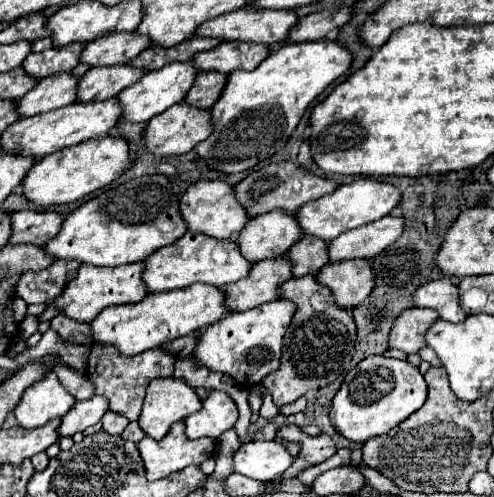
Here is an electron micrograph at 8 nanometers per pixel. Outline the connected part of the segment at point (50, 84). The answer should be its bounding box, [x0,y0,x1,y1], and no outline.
[16,73,78,117]

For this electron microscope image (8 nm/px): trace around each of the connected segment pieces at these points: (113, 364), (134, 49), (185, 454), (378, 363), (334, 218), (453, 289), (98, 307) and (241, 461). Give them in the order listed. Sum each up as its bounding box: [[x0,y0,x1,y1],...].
[[88,345,174,421],[80,33,150,67],[138,421,214,481],[332,355,428,443],[296,179,400,241],[414,277,466,323],[46,263,146,323],[234,441,294,481]]

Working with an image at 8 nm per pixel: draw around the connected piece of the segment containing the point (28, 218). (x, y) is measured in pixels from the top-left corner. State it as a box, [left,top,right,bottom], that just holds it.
[10,211,64,245]

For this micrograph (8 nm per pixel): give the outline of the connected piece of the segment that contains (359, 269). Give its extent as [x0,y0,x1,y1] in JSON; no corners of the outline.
[316,259,374,309]

